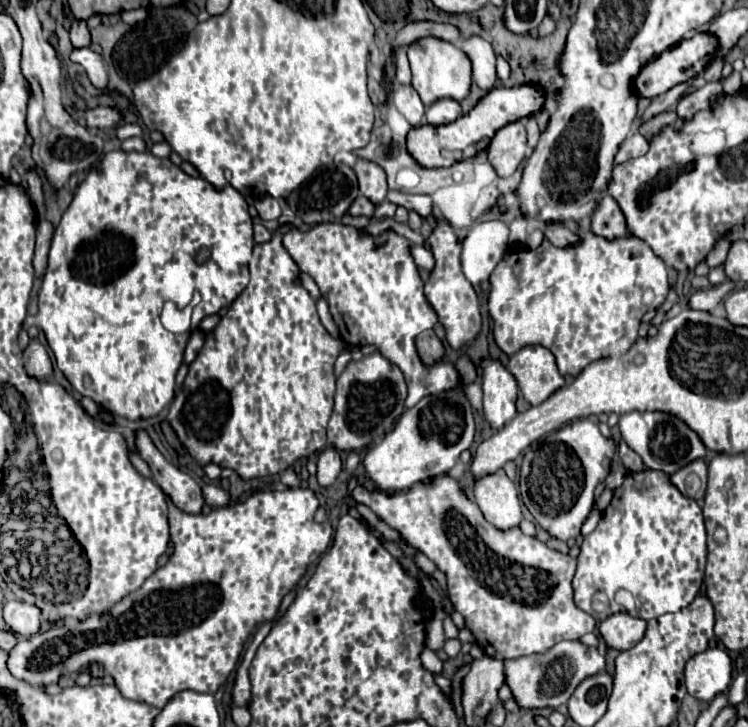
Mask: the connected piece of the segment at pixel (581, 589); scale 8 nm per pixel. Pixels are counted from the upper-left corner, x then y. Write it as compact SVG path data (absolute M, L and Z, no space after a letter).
M646 470L646 472L628 472L624 484L614 490L610 506L604 510L602 520L596 530L584 536L578 554L578 570L572 580L574 602L580 610L592 614L598 622L620 612L620 606L614 602L614 594L620 588L632 592L636 600L638 618L652 620L666 612L678 612L686 608L702 588L706 566L706 528L702 518L702 508L696 500L684 498L676 486L670 484L664 472Z

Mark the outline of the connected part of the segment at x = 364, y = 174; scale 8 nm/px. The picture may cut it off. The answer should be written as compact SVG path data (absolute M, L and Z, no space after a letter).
M358 160L358 164L354 166L354 172L358 176L360 194L370 198L370 202L374 202L374 206L378 206L380 202L386 200L386 194L388 194L386 174L378 164Z

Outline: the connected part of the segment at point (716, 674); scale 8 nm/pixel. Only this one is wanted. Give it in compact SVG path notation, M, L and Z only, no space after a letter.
M708 648L686 662L686 688L698 700L712 702L718 694L726 692L732 682L732 660L720 648Z

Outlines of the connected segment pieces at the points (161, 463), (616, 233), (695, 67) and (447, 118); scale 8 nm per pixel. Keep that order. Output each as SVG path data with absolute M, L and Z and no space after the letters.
M138 432L136 436L136 446L140 450L140 456L148 462L154 482L172 498L172 502L188 512L188 514L200 514L204 508L204 498L202 498L201 485L187 473L172 466L152 444L146 432Z
M604 194L600 200L596 212L592 214L592 234L602 236L606 240L624 238L626 236L626 220L620 210L620 206L610 198L610 194Z
M694 34L688 40L680 40L678 46L670 46L670 50L664 50L658 58L654 58L654 62L648 62L640 70L640 74L632 80L632 90L640 98L656 98L668 92L672 86L686 82L686 74L688 78L698 76L710 64L716 48L718 48L718 40L712 34Z
M438 100L426 108L426 122L432 126L442 126L458 120L462 116L460 104L454 100Z

